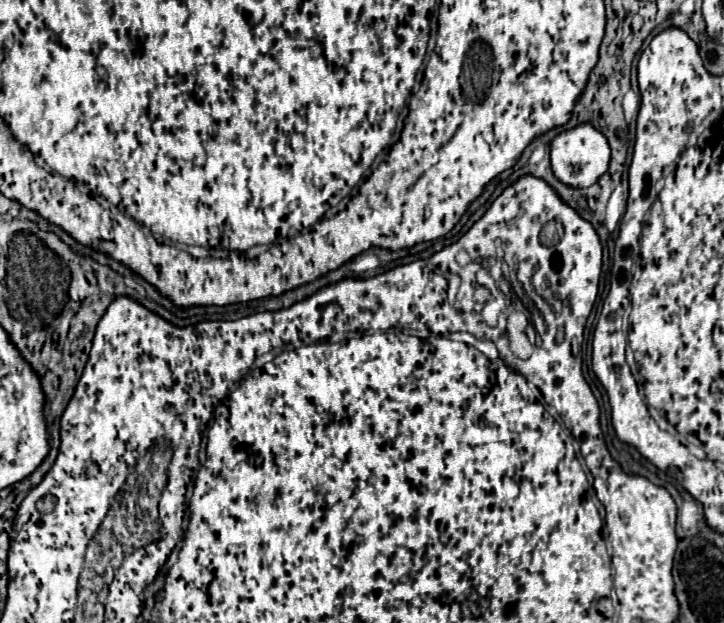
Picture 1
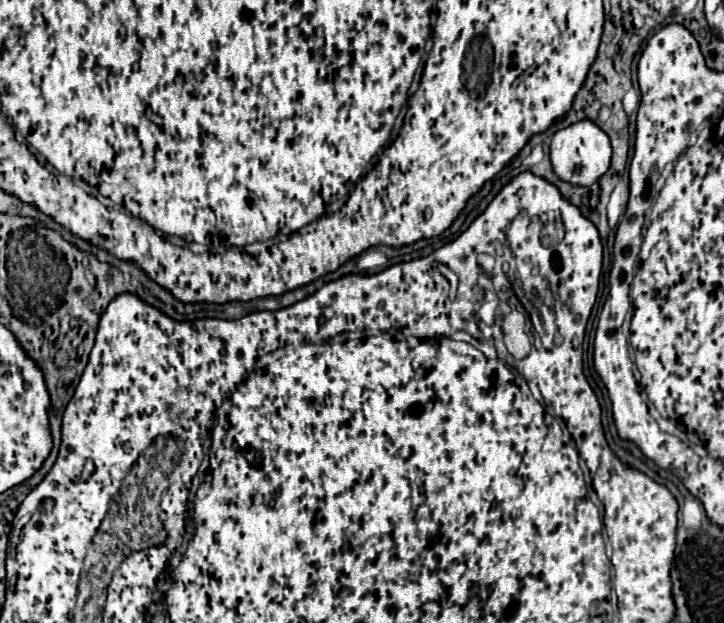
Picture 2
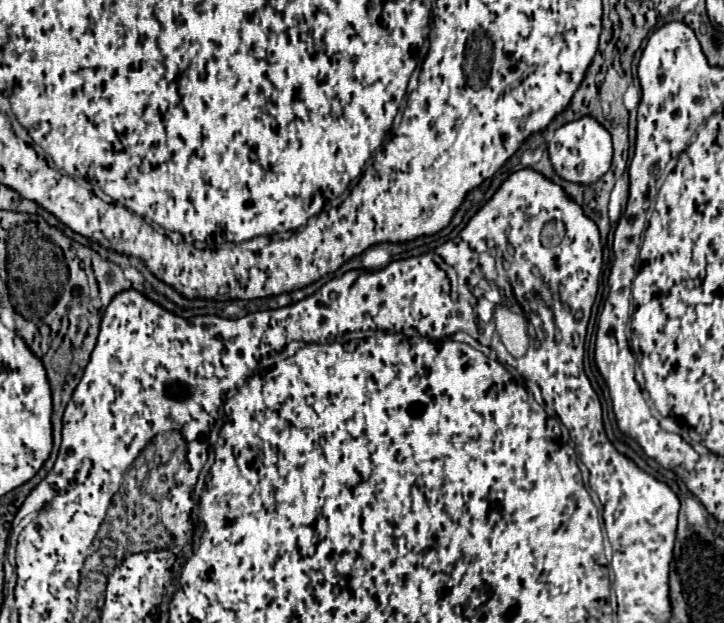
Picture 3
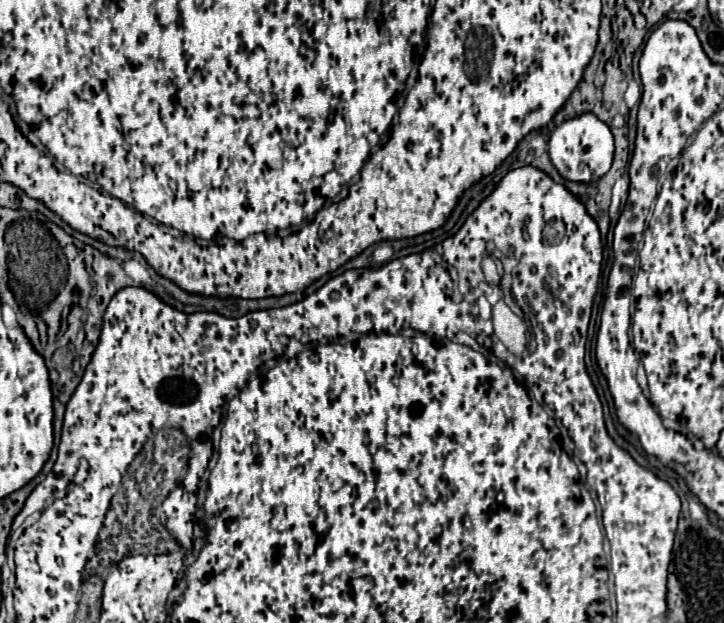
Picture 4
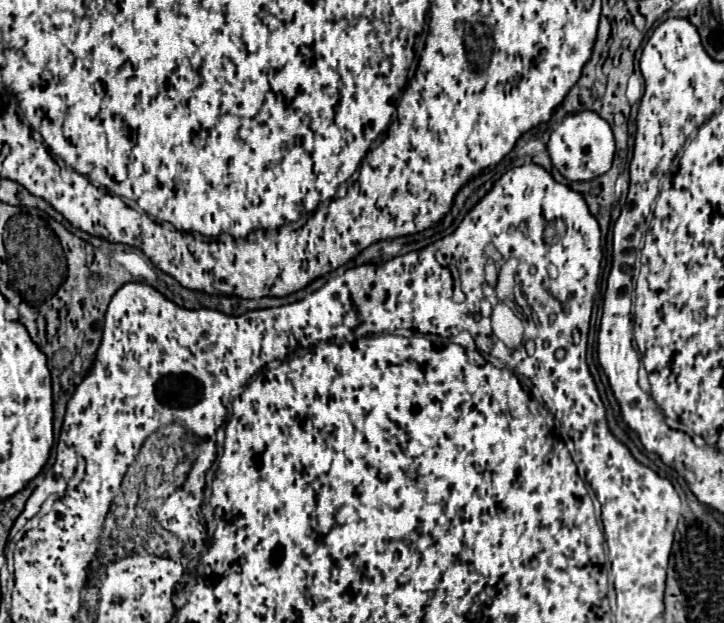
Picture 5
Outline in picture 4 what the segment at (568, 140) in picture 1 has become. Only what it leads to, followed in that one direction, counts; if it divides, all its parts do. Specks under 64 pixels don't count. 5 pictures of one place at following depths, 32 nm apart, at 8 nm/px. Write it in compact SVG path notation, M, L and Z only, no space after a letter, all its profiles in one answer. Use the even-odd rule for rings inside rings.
M592 112L564 120L548 140L548 154L562 178L574 182L592 182L604 176L612 166L614 138L610 128Z

